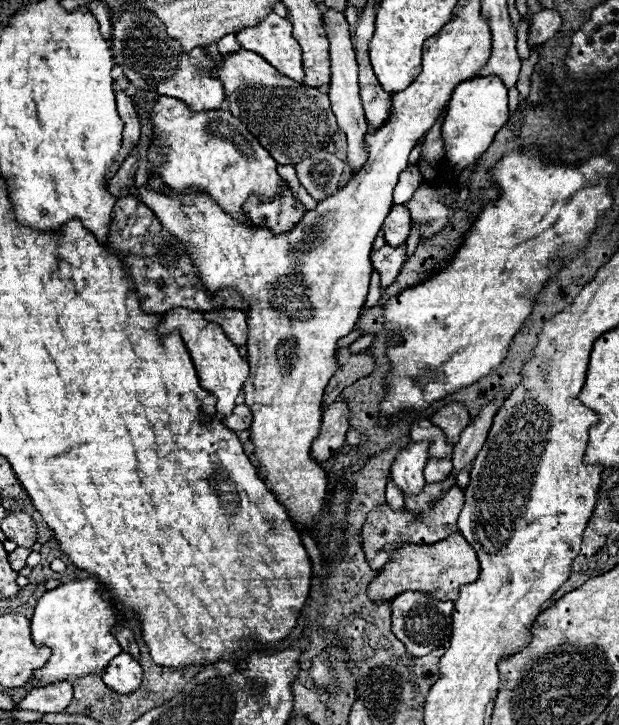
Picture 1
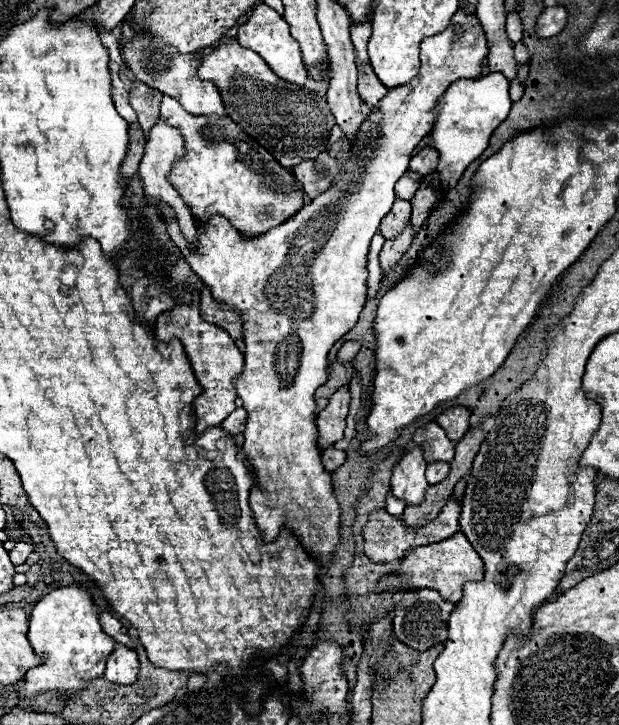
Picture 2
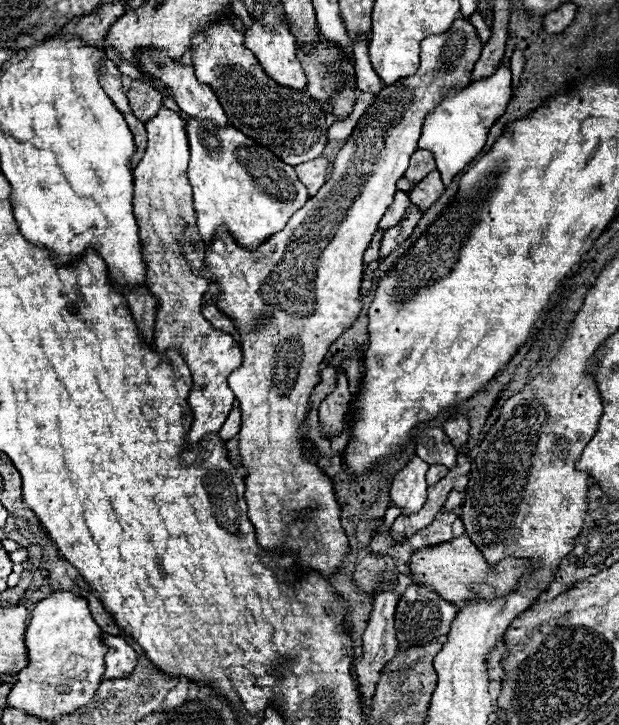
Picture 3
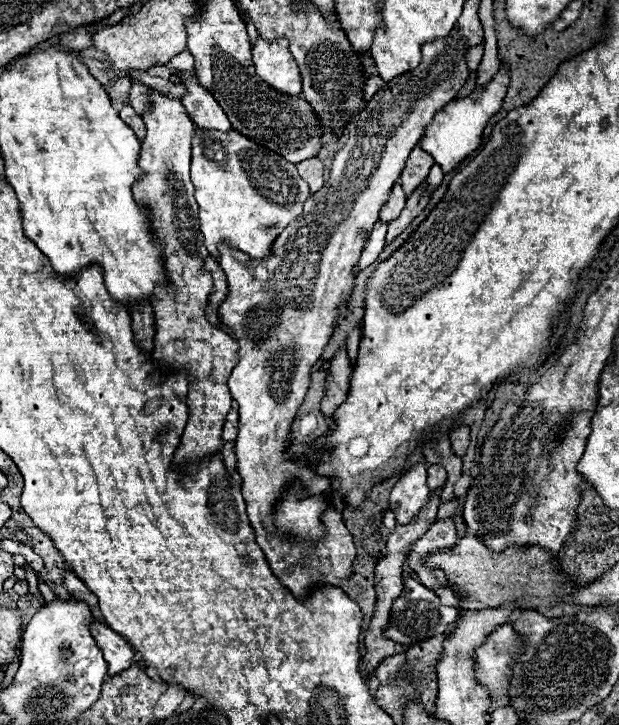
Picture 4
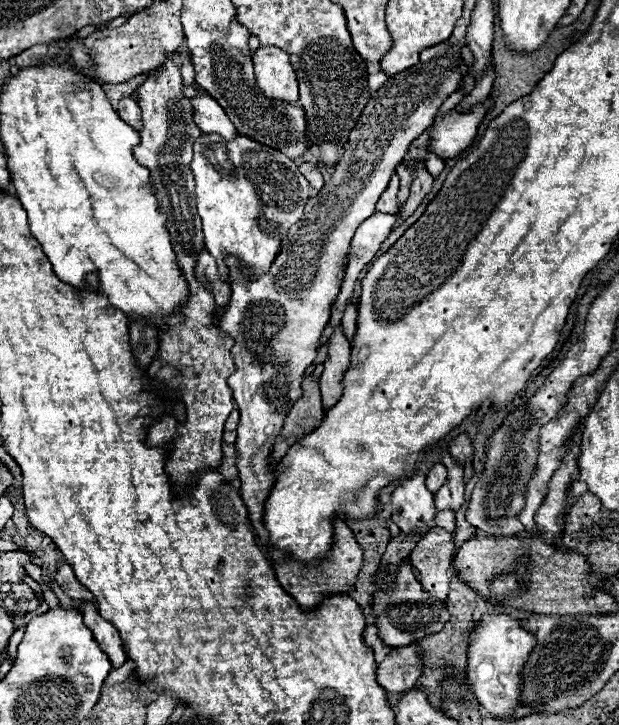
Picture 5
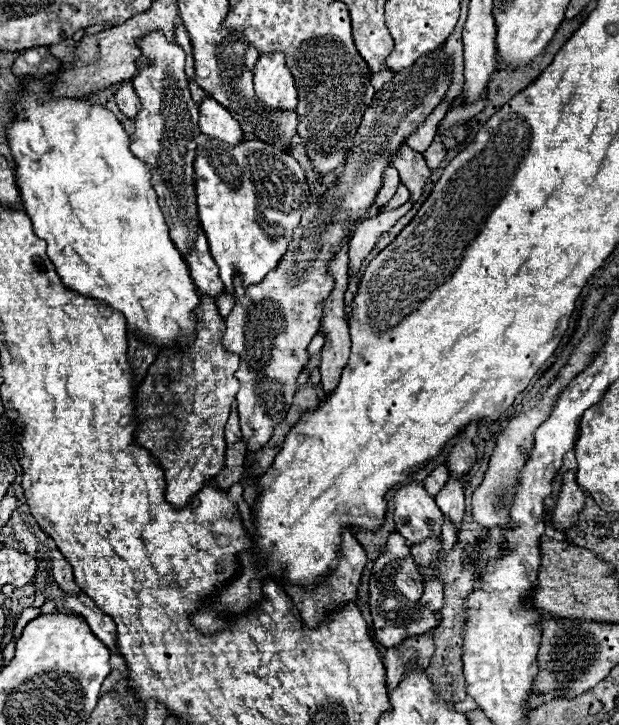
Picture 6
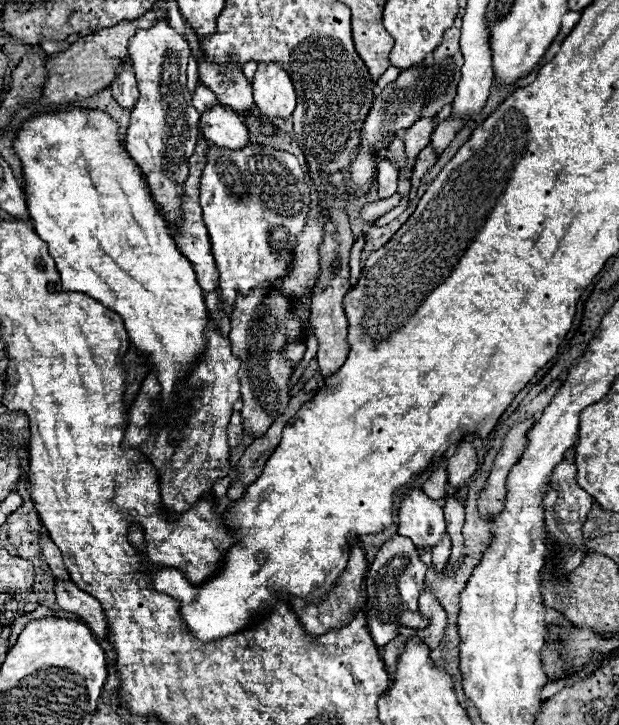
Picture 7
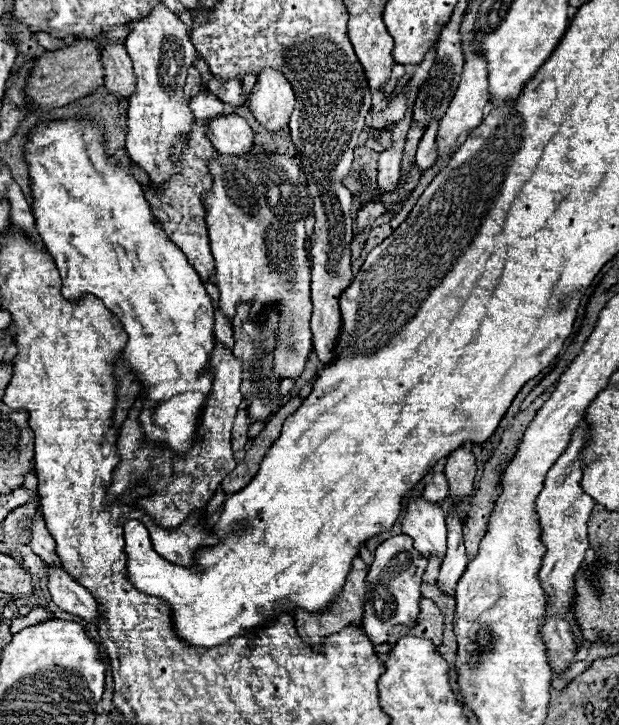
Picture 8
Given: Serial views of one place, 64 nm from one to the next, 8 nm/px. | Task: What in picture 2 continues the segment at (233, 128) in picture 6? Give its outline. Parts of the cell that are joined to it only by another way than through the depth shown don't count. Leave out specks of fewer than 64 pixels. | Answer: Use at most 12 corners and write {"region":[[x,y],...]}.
{"region":[[122,24],[134,80],[196,116],[226,116],[200,58]]}

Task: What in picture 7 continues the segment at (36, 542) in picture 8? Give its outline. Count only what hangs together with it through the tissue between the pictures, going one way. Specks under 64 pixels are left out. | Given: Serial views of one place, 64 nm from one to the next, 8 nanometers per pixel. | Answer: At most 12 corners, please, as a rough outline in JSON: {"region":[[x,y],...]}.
{"region":[[46,530],[40,536],[40,552],[52,574],[70,580],[62,564],[58,546],[48,538]]}

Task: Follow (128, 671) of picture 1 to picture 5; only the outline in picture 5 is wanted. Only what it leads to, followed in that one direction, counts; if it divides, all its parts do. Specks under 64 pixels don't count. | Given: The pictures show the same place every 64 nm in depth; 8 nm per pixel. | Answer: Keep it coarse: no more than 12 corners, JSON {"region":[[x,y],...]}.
{"region":[[76,602],[112,670],[128,660],[118,630],[92,602]]}

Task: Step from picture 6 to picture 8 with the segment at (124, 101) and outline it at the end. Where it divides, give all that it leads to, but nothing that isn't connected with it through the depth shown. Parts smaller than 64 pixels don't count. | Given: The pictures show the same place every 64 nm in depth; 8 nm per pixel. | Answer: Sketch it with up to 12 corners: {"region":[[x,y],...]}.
{"region":[[104,44],[106,90],[130,98],[132,62],[122,44]]}

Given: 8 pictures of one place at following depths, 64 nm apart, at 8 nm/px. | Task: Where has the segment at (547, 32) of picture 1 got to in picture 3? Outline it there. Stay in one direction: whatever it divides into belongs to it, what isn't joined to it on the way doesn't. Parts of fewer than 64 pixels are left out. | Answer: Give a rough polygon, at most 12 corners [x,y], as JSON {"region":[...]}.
{"region":[[560,6],[544,18],[546,32],[562,32],[574,20],[576,6]]}

